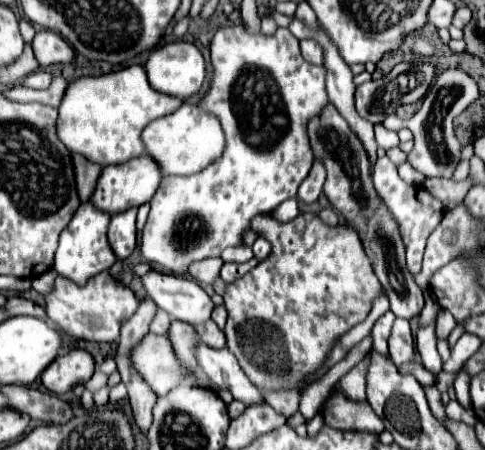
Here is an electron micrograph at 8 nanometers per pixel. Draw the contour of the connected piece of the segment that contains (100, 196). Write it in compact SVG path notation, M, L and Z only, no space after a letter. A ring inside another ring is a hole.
M140 155L126 163L104 167L104 171L100 173L100 179L96 183L96 191L92 193L90 203L94 207L100 207L100 211L108 211L108 215L126 211L128 207L140 207L142 203L148 203L152 199L160 181L162 181L162 175L160 175L160 169L154 163L154 159L148 155Z

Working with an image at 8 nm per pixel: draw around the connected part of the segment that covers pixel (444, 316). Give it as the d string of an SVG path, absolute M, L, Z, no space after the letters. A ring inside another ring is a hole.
M442 311L438 315L438 321L436 321L436 337L438 339L448 339L448 335L452 333L454 329L454 317L450 311Z

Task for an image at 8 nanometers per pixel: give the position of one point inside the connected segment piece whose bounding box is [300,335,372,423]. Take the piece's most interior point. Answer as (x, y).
(314, 396)

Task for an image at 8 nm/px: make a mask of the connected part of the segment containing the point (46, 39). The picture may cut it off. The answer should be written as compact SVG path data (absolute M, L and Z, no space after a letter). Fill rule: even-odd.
M48 29L36 33L32 47L40 67L54 65L54 63L72 63L76 59L76 51L72 51L72 47L58 33Z

